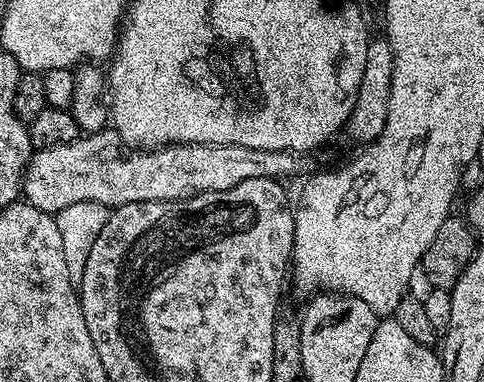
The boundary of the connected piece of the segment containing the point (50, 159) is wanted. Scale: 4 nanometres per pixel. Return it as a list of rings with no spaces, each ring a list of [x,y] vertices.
[[[102,130],[83,134],[67,146],[36,149],[25,168],[21,190],[28,204],[50,214],[56,214],[75,202],[99,202],[114,209],[120,204],[131,202],[186,200],[199,194],[231,190],[231,186],[239,186],[239,182],[247,182],[251,178],[284,181],[285,176],[304,177],[310,171],[309,160],[310,157],[305,154],[283,150],[251,150],[251,146],[238,144],[170,144],[163,148],[130,150],[121,143],[121,136],[116,130]]]

